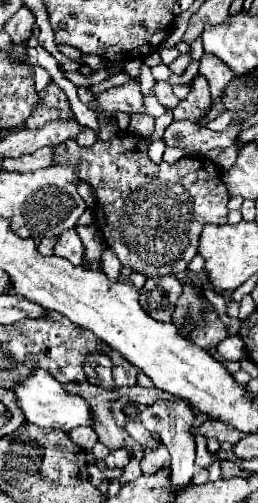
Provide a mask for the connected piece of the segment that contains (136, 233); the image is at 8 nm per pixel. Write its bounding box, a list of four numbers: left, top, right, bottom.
[54,135,228,277]

